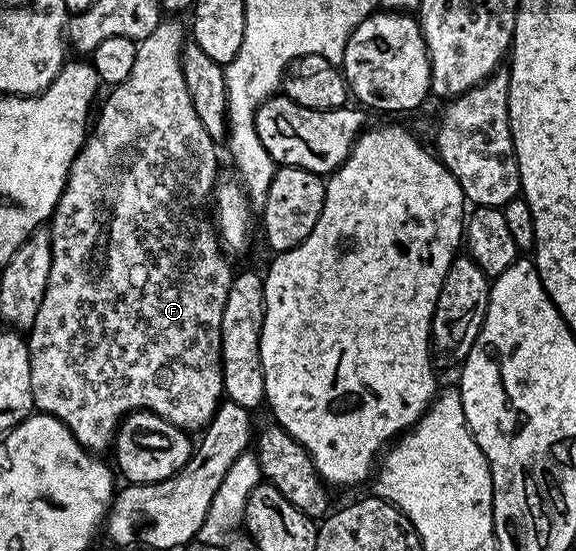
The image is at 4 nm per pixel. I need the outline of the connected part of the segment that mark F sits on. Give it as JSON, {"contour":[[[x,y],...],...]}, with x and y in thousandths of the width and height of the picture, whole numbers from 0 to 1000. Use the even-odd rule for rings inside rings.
{"contour":[[[285,33],[273,53],[259,60],[259,67],[240,73],[241,87],[238,105],[231,109],[231,132],[224,132],[217,147],[198,152],[188,163],[193,167],[188,169],[172,211],[170,201],[163,211],[161,229],[144,256],[137,283],[123,296],[116,334],[85,399],[89,486],[85,510],[78,517],[78,539],[71,539],[71,561],[64,561],[64,575],[45,610],[61,746],[104,760],[134,793],[141,809],[160,822],[179,822],[184,811],[188,817],[198,806],[208,768],[227,746],[264,746],[286,757],[286,764],[307,771],[316,782],[345,786],[375,759],[378,746],[373,744],[380,739],[380,724],[389,722],[387,662],[380,657],[384,568],[391,568],[391,539],[398,532],[405,486],[392,470],[396,465],[377,432],[377,412],[363,396],[361,383],[377,338],[373,316],[380,310],[380,281],[373,276],[375,254],[356,241],[356,227],[349,227],[349,212],[342,212],[342,198],[335,198],[335,183],[321,154],[321,140],[314,129],[321,49],[304,34],[309,33]]]}

